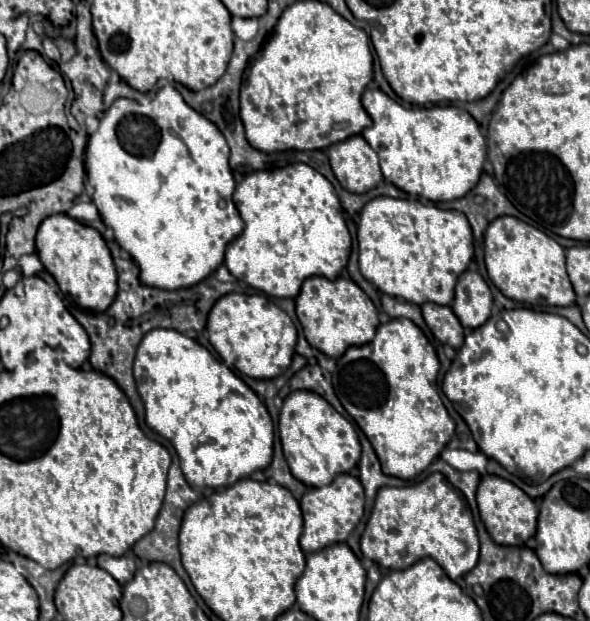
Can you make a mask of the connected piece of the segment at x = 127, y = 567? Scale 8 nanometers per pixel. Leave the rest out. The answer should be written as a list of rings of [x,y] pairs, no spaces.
[[[99,555],[97,559],[95,559],[95,563],[101,567],[101,569],[105,569],[109,575],[113,575],[115,577],[115,581],[117,583],[121,583],[121,585],[125,585],[131,577],[133,577],[133,573],[135,573],[135,569],[137,569],[137,563],[133,561],[133,559],[129,559],[129,557],[111,557],[111,555]]]

